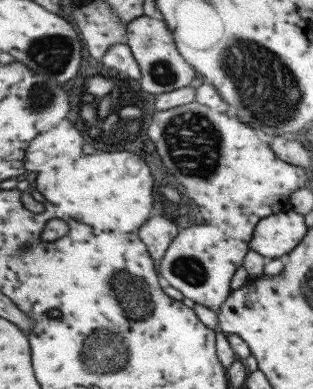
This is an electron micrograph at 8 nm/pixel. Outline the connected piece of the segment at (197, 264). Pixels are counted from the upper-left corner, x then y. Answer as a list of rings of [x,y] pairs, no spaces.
[[[210,223],[183,229],[172,240],[171,247],[160,264],[160,274],[166,285],[178,289],[196,304],[201,303],[218,313],[230,297],[230,283],[236,271],[243,266],[250,251],[247,241],[230,235],[228,231]]]

